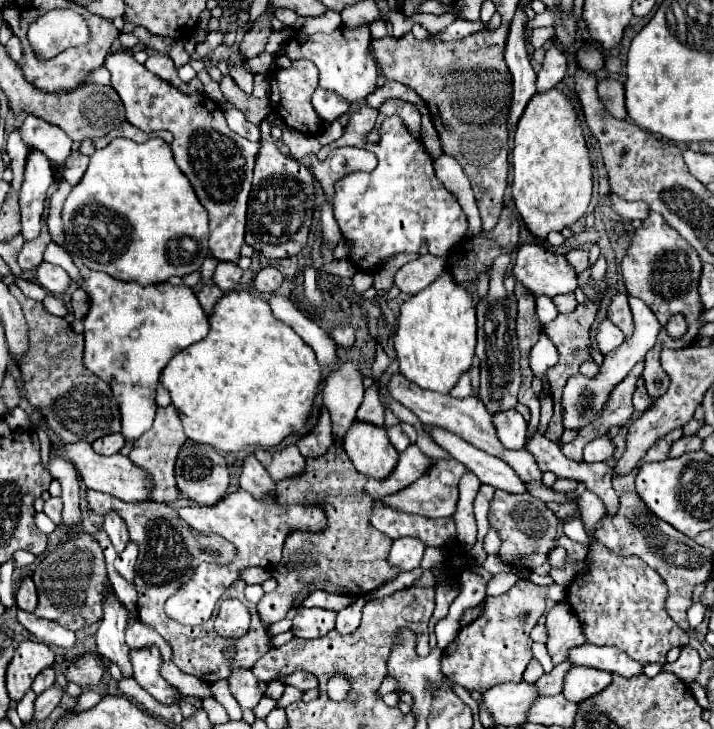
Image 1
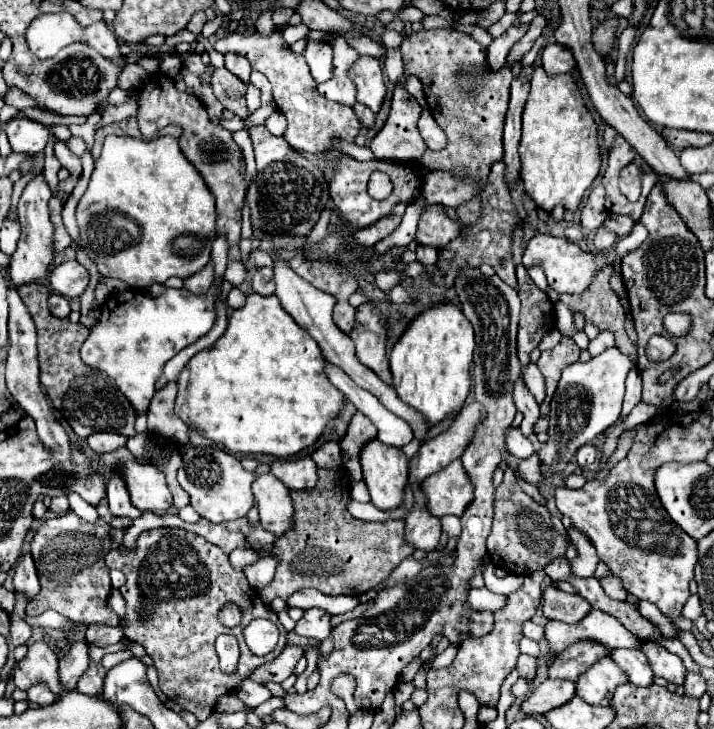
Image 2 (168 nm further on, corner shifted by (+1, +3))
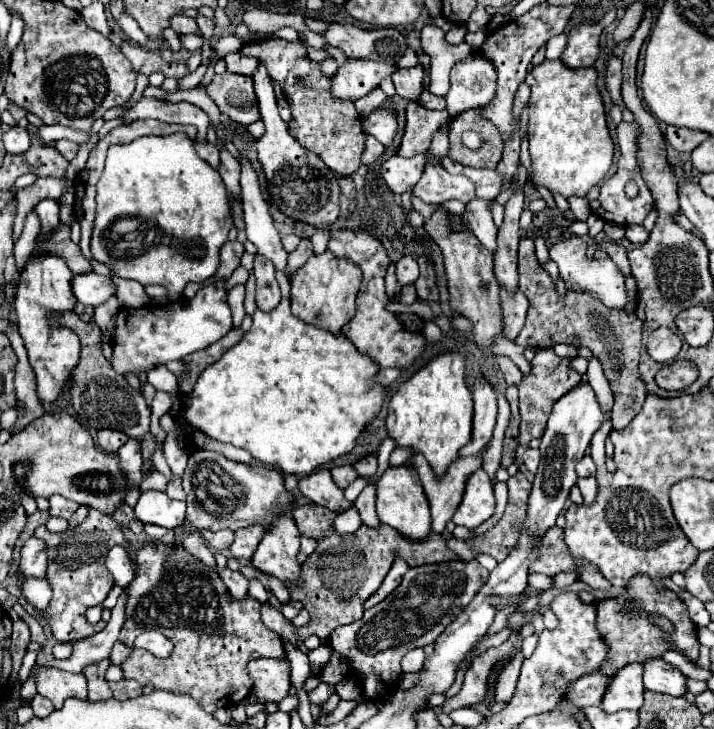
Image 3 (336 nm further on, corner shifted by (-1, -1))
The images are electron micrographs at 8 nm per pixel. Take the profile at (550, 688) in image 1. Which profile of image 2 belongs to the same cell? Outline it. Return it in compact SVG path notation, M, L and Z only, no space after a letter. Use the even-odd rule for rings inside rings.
M580 641L576 645L568 647L564 651L564 655L560 655L556 659L556 665L554 663L550 665L548 677L576 681L580 673L584 673L598 659L606 657L606 653L608 653L608 647L604 647L604 645L596 645L594 641Z

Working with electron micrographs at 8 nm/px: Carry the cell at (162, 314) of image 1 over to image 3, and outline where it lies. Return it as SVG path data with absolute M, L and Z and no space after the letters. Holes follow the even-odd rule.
M224 281L202 287L192 303L172 303L168 307L124 309L118 313L116 331L112 339L114 359L112 367L118 373L150 371L168 361L182 359L194 351L210 347L232 329L230 307L226 303Z

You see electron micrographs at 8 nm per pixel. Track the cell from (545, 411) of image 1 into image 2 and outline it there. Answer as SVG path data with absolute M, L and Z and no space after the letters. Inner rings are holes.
M530 363L528 367L522 367L522 375L524 375L524 381L526 381L526 387L528 391L536 397L536 401L544 401L544 377L540 373L540 369Z

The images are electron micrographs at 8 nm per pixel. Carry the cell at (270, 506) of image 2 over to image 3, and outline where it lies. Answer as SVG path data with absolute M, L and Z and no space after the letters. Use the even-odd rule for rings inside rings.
M282 513L280 517L276 517L272 521L272 525L266 531L266 537L260 541L254 557L252 557L252 565L264 573L270 573L272 577L280 579L282 583L300 583L300 563L296 561L300 553L300 533L296 529L296 523L292 519L290 513Z

